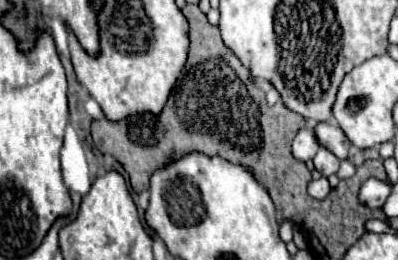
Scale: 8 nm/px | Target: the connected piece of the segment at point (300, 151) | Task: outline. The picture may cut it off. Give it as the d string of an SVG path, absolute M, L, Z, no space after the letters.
M305 127L297 133L297 137L293 139L293 157L297 161L309 161L315 157L315 153L319 151L319 143L315 139L315 133L311 127Z

